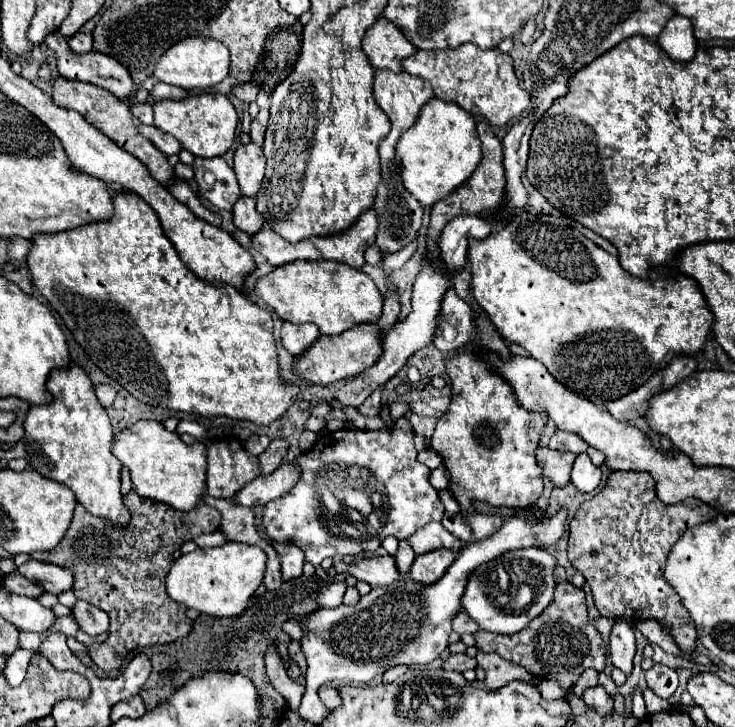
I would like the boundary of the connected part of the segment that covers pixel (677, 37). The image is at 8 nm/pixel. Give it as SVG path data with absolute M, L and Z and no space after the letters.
M675 15L669 19L657 43L669 55L669 59L681 61L681 63L693 59L697 51L697 43L693 39L693 27L689 19L681 19L681 15Z

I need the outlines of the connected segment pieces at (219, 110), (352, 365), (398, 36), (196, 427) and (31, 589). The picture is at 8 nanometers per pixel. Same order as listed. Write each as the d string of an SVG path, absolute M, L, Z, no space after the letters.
M201 93L201 95L191 95L181 101L173 99L159 99L153 103L155 111L155 127L173 135L183 149L193 153L195 157L221 157L229 151L235 139L235 129L237 129L237 113L231 101L221 95L221 93Z
M361 323L357 327L347 329L345 333L337 335L337 337L321 335L321 339L317 339L313 349L309 347L309 351L305 351L305 355L301 355L301 359L295 359L293 367L295 367L295 373L305 377L307 381L327 385L327 383L341 381L341 379L363 373L373 363L377 363L377 359L381 357L381 349L383 349L381 347L381 329L377 327L377 323Z
M379 17L363 37L363 51L373 69L401 71L401 61L417 51L417 47L405 37L405 33L387 17Z
M181 421L181 423L177 425L175 433L177 433L177 435L183 435L183 433L191 433L191 435L195 435L195 437L199 439L199 437L203 435L203 427L201 427L199 423L195 423L195 421Z
M17 571L9 573L9 575L3 579L3 585L5 585L7 591L13 591L13 593L25 595L25 597L33 597L33 599L37 599L37 597L43 593L41 585L27 581L27 579L21 577Z

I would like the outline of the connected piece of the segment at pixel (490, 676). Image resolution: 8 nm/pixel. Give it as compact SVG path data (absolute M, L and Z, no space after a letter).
M477 653L477 663L485 669L485 683L489 689L497 689L503 687L505 683L513 681L513 679L525 679L531 683L531 673L525 671L521 665L509 663L505 659L501 659L497 653Z

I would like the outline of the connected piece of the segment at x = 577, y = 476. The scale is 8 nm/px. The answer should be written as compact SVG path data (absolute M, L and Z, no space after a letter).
M579 453L573 469L571 469L571 483L581 491L581 493L593 493L601 481L601 469L595 467L589 459L587 453Z

